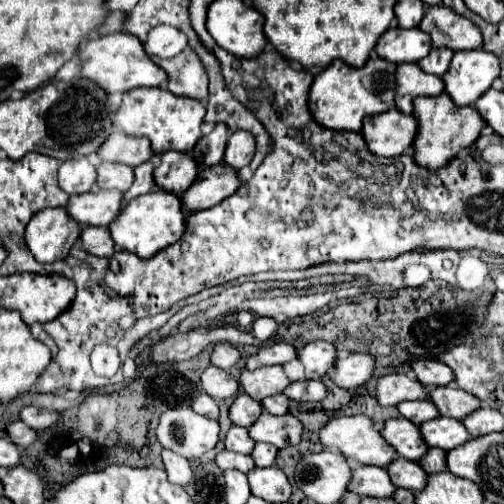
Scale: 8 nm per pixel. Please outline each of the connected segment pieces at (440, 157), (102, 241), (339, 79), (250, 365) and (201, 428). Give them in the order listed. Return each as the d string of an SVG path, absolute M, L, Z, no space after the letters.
M442 92L440 96L416 98L414 116L420 120L418 136L414 140L414 160L426 168L440 168L448 160L458 156L464 148L470 148L480 136L480 130L486 126L484 118L476 112L474 106L456 108L456 104L452 104L452 98L446 92Z
M92 226L82 228L80 244L86 252L94 256L112 256L116 246L112 244L112 236L108 236L108 228L92 228Z
M372 54L372 58L362 68L352 68L342 60L334 60L324 68L310 88L310 110L318 124L330 130L350 130L360 132L362 120L366 116L382 114L394 108L396 94L396 64Z
M272 342L264 348L260 348L256 354L246 358L246 368L256 370L260 366L274 366L274 364L284 364L296 358L296 348L286 344L286 342Z
M184 406L162 412L156 426L158 442L188 460L198 460L204 452L212 450L218 442L218 432L216 420Z

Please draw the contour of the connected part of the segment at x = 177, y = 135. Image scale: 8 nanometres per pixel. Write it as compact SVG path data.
M132 88L122 98L122 106L114 116L114 126L122 128L130 136L150 138L154 154L168 150L190 152L202 136L200 126L204 122L204 112L206 108L202 102L186 96L174 96L166 88Z

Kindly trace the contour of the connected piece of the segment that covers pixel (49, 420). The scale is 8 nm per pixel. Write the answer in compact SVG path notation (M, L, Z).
M24 406L20 410L20 420L34 428L34 430L40 430L40 428L48 428L52 426L56 420L58 420L58 412L52 412L52 410L40 410L36 406Z

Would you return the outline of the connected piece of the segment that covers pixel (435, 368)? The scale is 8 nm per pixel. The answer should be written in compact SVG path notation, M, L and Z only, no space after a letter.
M414 360L412 370L414 370L418 382L426 388L448 386L450 382L454 382L452 370L438 360Z

